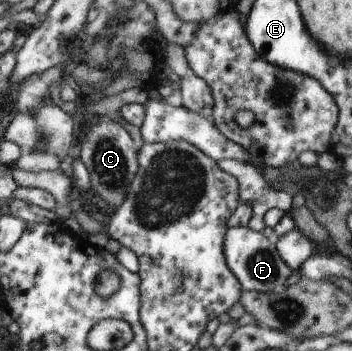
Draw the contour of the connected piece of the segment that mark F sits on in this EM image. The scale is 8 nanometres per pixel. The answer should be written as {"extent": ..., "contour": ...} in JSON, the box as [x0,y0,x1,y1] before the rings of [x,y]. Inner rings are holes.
{"extent":[224,226,291,293],"contour":[[[248,226],[228,227],[224,242],[225,262],[229,270],[237,277],[240,286],[256,293],[272,293],[284,286],[291,269],[277,253],[275,245],[271,244],[262,232],[253,231]]]}

